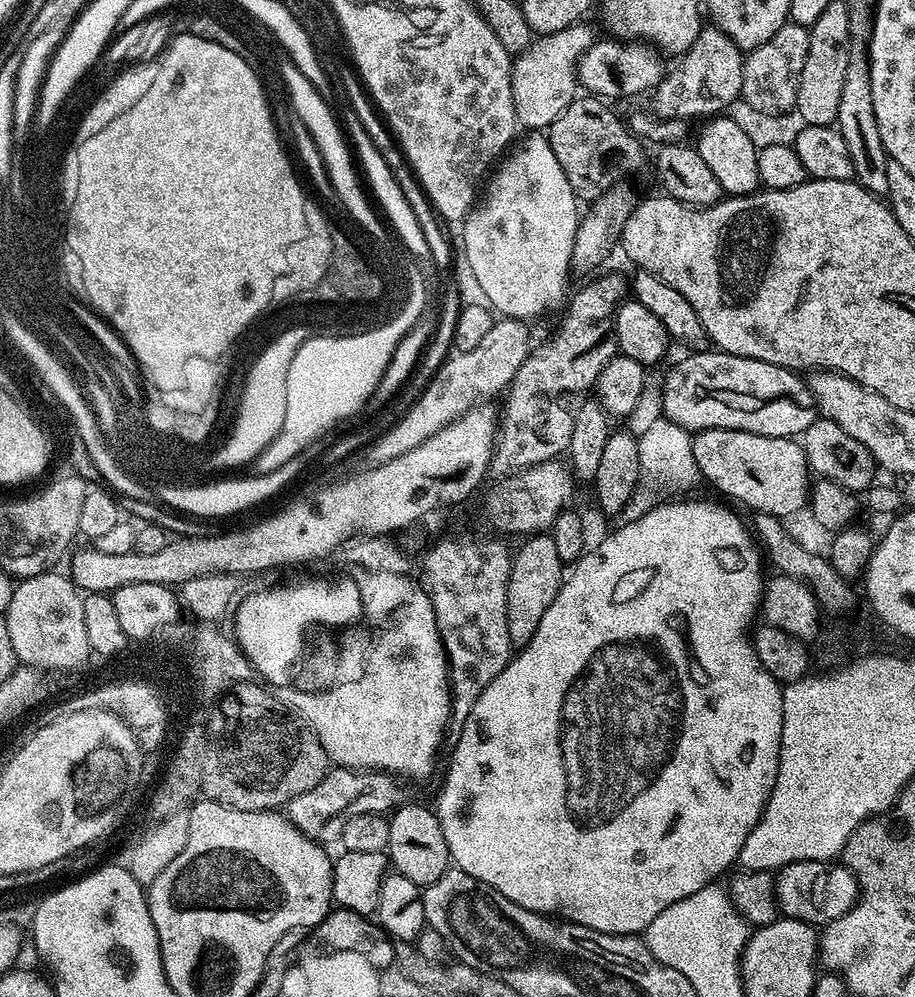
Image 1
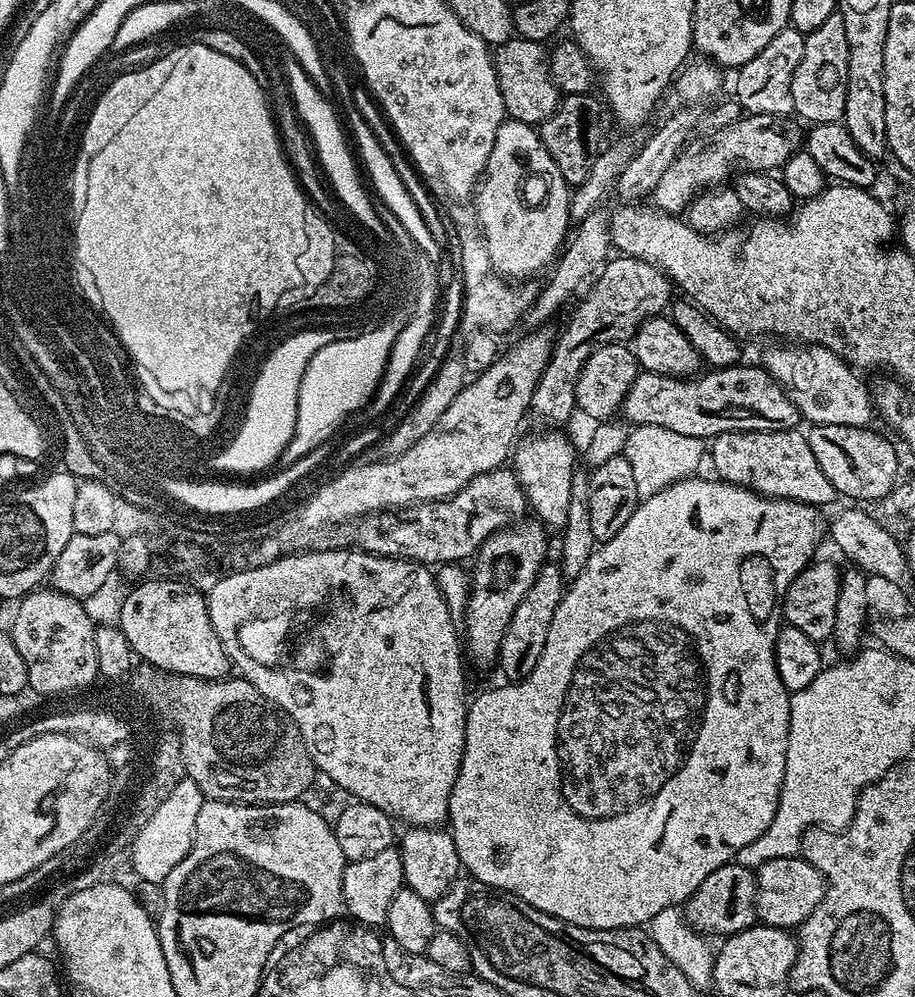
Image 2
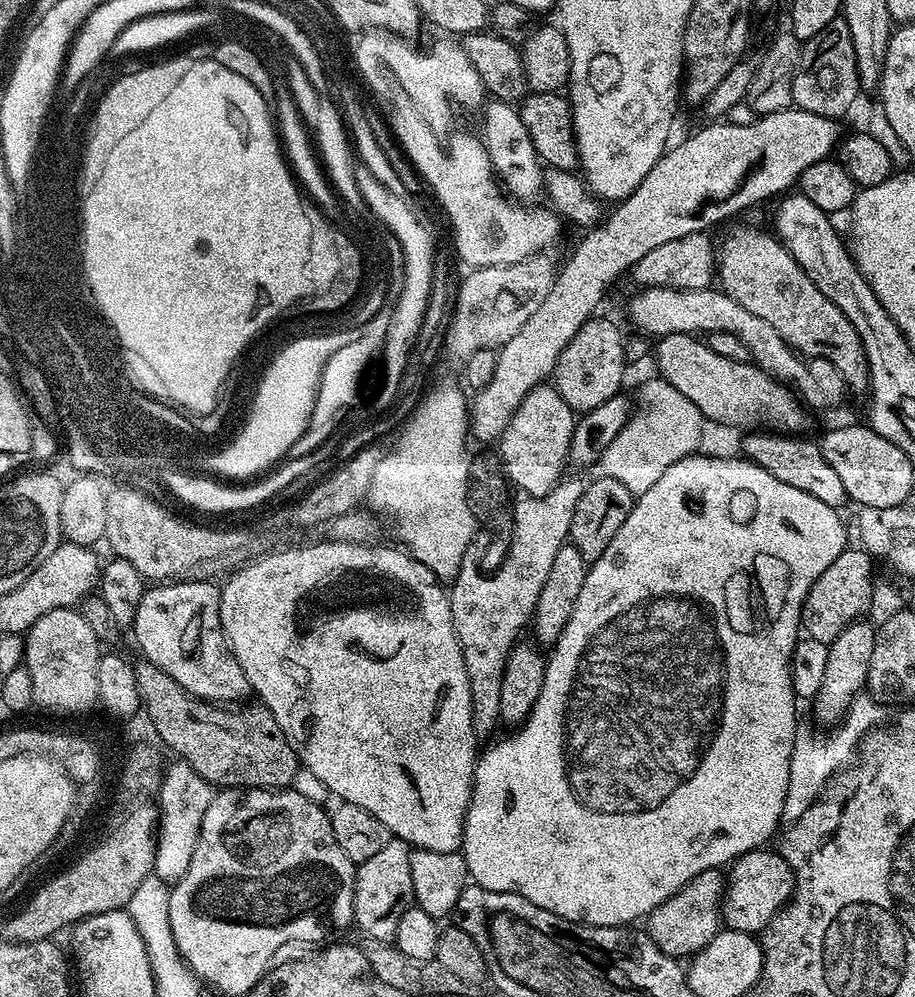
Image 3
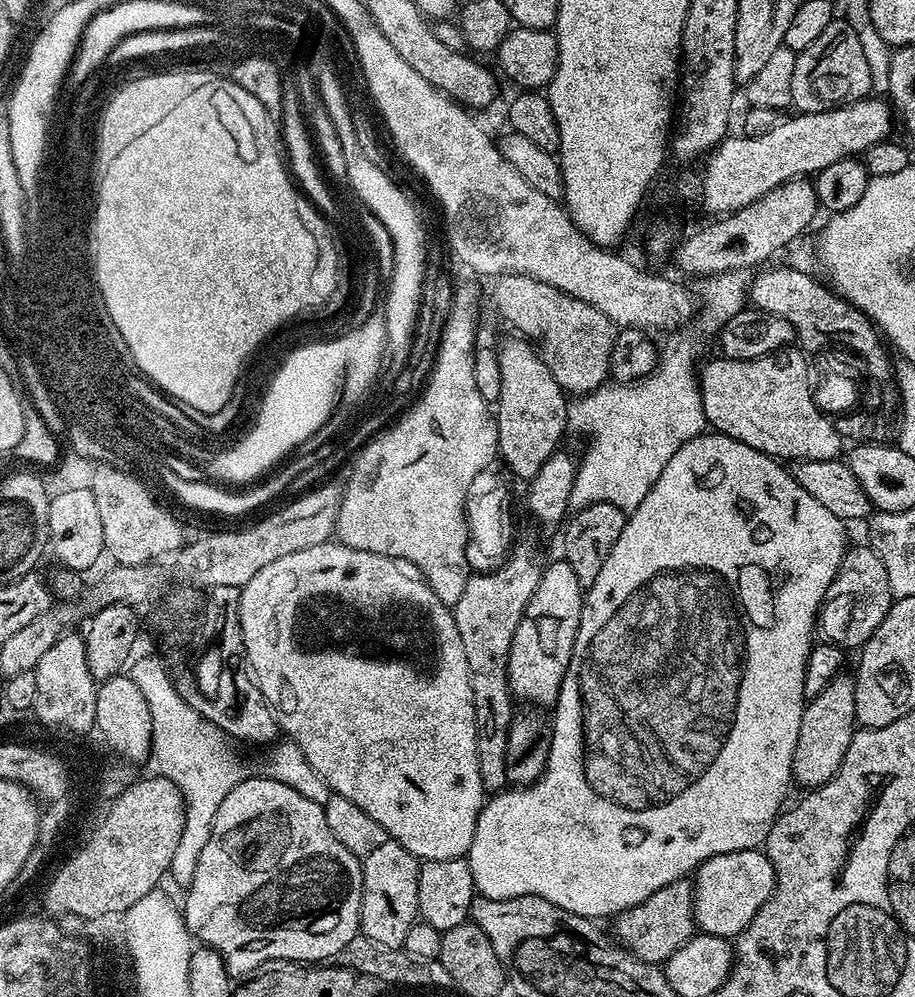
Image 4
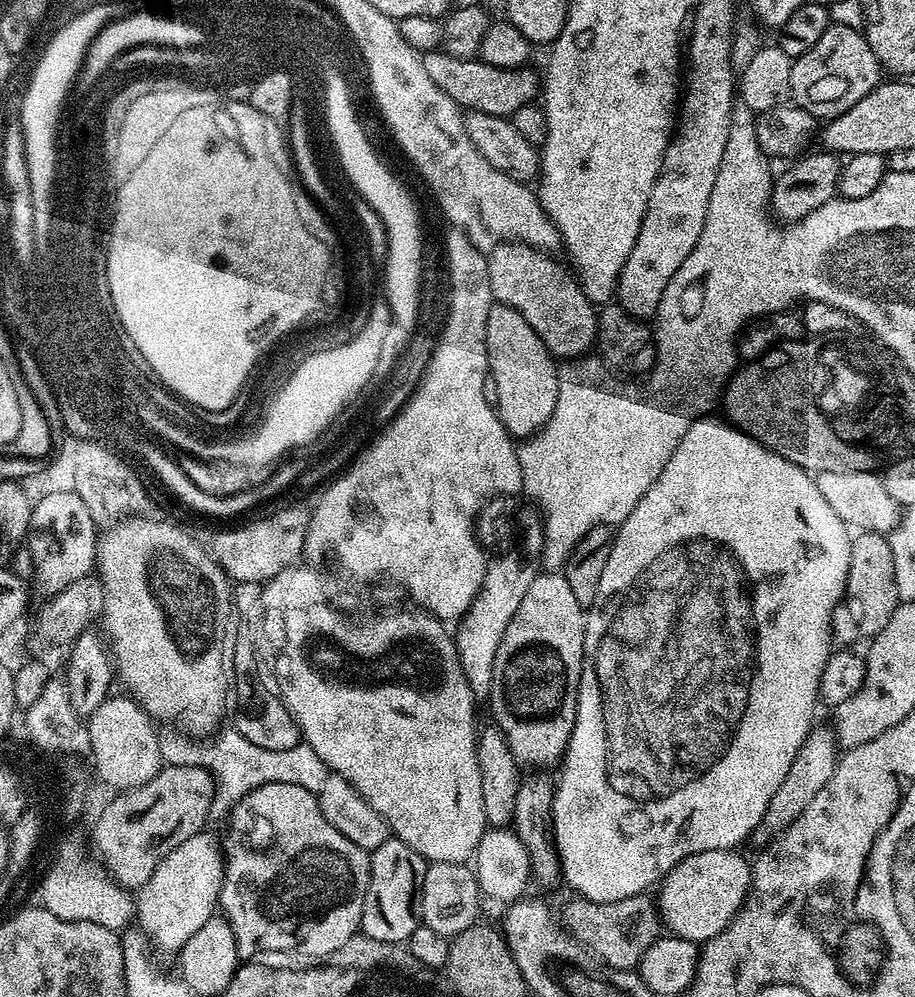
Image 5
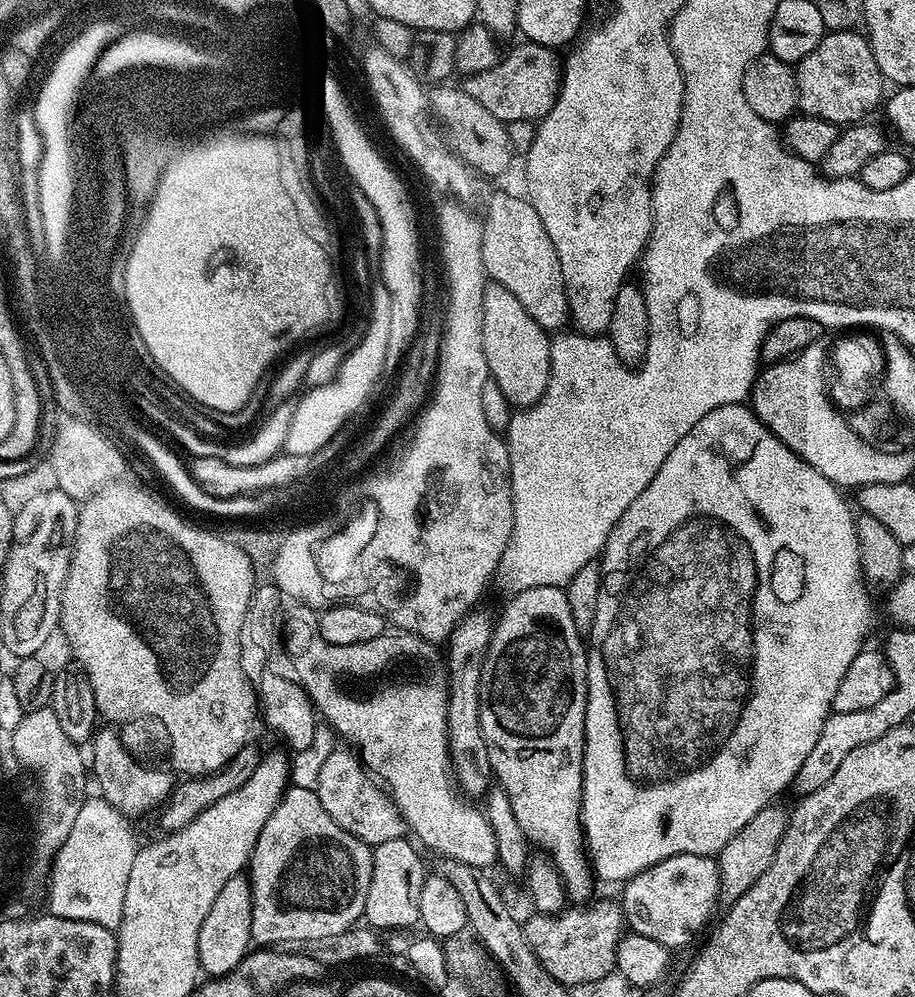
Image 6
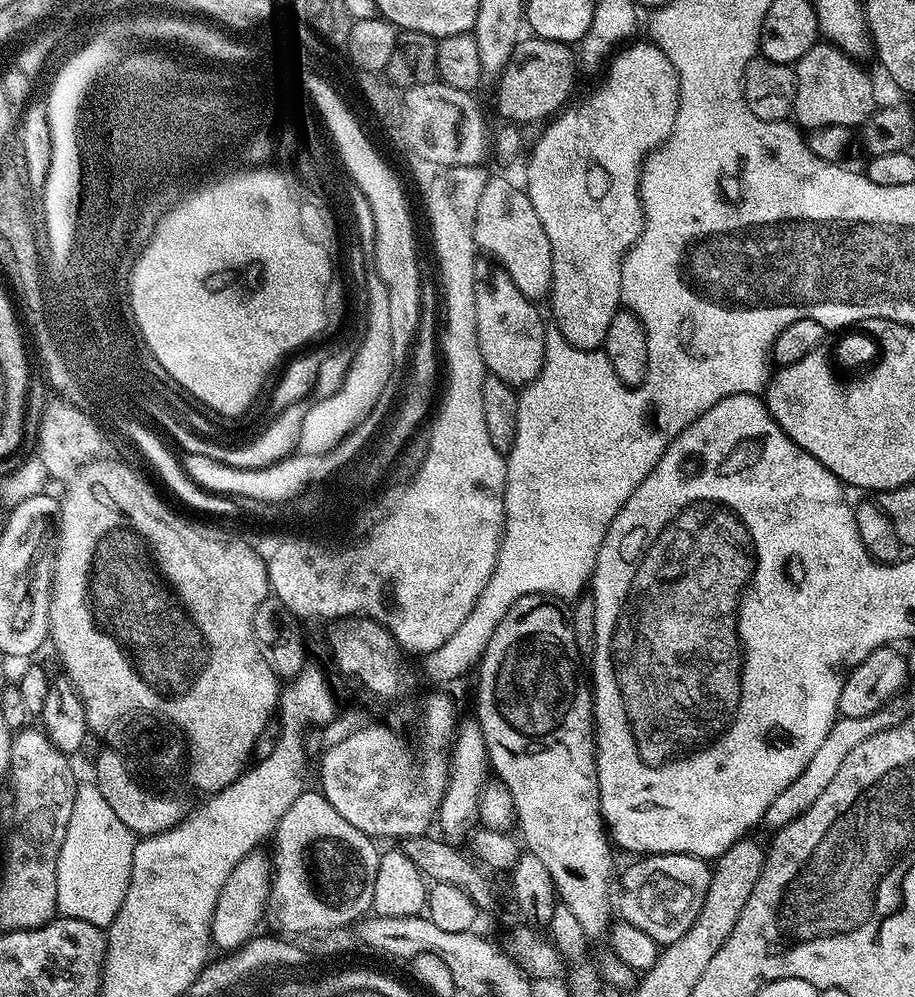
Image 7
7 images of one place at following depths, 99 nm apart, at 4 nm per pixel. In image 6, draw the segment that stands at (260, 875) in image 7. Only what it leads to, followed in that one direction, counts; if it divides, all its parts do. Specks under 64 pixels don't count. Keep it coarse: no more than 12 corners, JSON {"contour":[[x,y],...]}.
{"contour":[[247,875],[222,886],[198,932],[212,978],[243,965],[251,944]]}

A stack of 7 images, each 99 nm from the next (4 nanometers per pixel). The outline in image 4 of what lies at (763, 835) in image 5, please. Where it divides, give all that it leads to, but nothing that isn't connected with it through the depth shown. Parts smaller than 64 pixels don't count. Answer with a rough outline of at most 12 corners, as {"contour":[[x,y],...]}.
{"contour":[[855,679],[805,703],[792,779],[821,788],[858,730]]}

